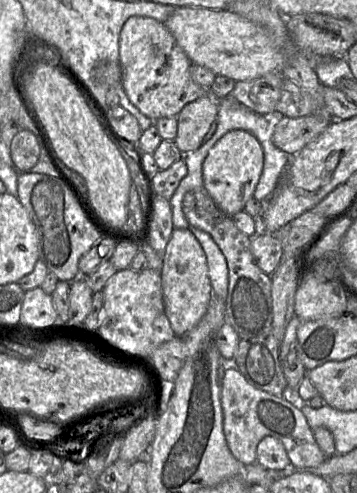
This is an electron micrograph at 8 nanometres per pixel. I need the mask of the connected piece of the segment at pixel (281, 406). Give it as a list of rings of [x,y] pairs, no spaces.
[[[228,365],[221,381],[221,406],[227,445],[233,456],[244,465],[256,463],[256,447],[265,436],[275,437],[282,443],[290,464],[297,470],[318,466],[328,458],[314,439],[295,391],[276,396],[257,389],[235,366]]]

